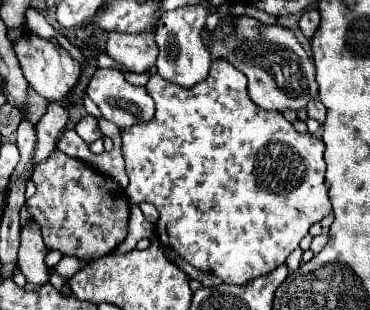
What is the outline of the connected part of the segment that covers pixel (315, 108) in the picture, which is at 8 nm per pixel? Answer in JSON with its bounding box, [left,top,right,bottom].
[307,98,325,122]

